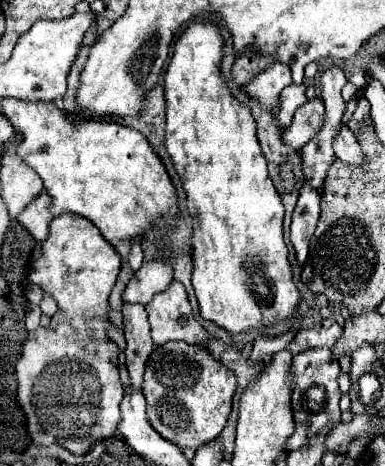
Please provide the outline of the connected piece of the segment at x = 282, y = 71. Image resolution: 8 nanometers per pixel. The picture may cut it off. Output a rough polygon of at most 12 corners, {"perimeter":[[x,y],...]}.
{"perimeter":[[275,63],[245,85],[275,109],[279,91],[291,85],[291,69]]}

